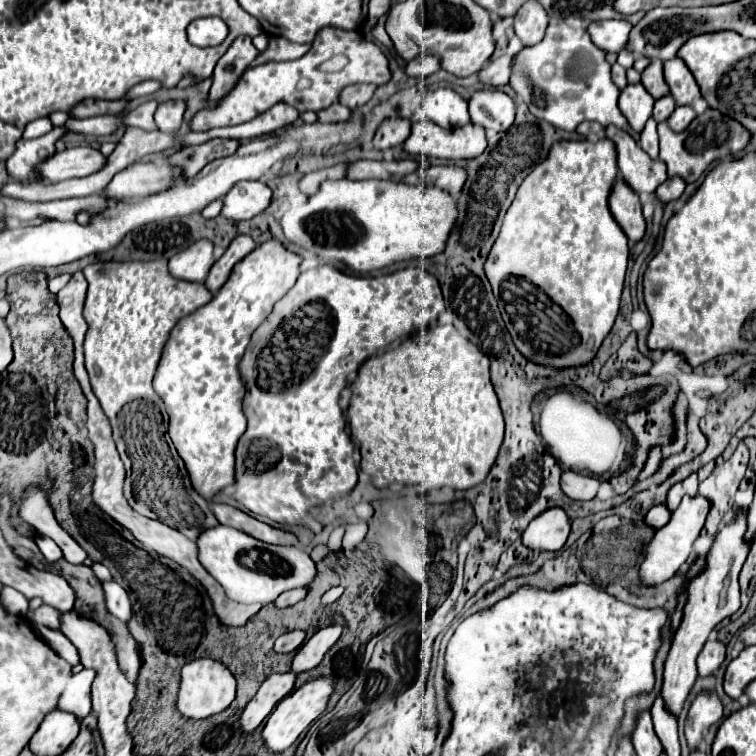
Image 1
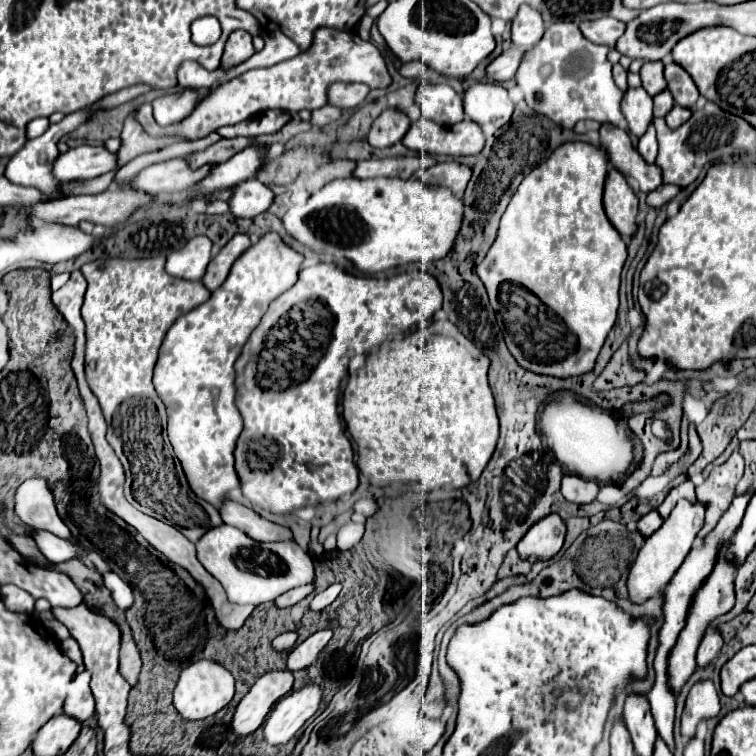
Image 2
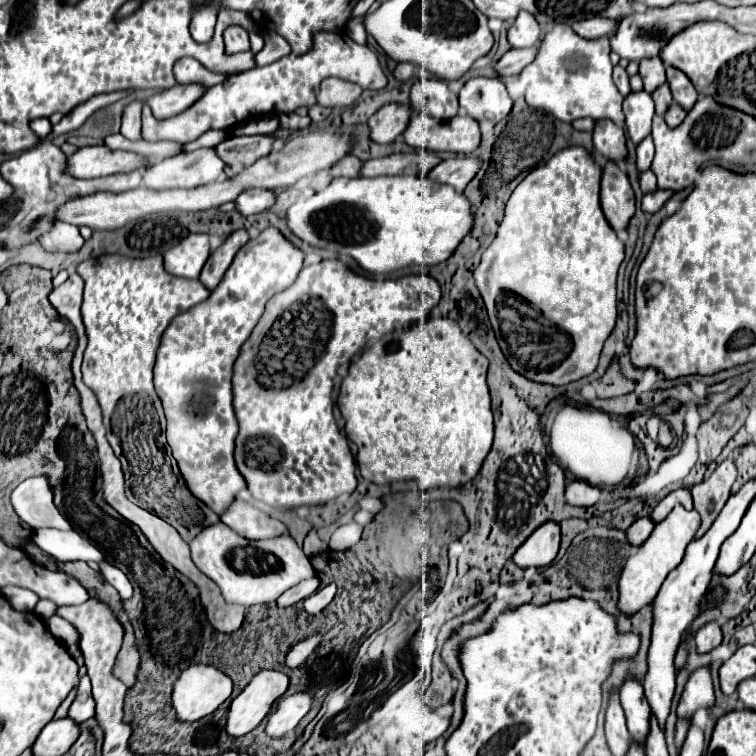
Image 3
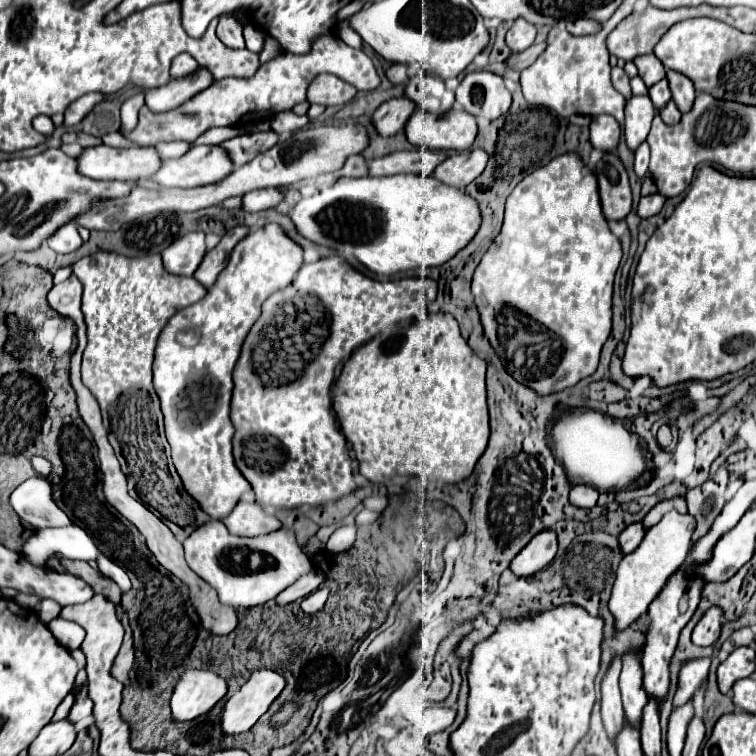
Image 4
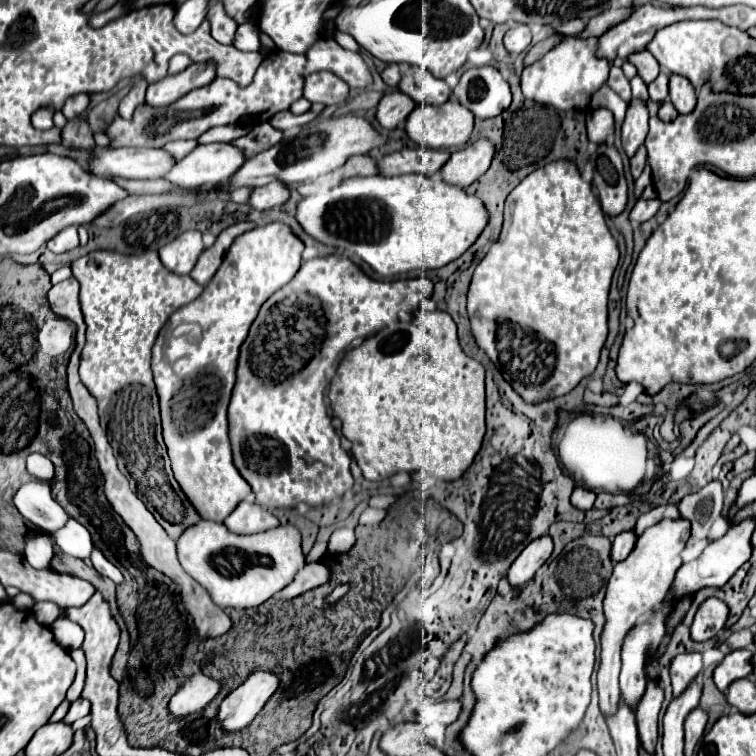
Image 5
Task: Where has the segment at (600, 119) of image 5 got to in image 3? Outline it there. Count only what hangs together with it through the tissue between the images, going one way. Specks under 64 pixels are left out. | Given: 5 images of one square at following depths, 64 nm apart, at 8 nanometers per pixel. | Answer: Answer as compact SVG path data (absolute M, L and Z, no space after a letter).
M598 120L594 128L594 150L602 152L606 160L624 162L628 156L624 130L610 120Z

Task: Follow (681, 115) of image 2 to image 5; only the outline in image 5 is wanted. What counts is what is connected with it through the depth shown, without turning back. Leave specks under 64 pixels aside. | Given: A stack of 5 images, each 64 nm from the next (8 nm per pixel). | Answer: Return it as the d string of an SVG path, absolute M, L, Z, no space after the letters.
M664 100L664 104L662 104L660 110L658 110L658 116L660 116L660 120L664 120L664 122L672 122L672 120L678 116L678 112L676 112L676 108L674 108L674 104L672 104L670 100Z

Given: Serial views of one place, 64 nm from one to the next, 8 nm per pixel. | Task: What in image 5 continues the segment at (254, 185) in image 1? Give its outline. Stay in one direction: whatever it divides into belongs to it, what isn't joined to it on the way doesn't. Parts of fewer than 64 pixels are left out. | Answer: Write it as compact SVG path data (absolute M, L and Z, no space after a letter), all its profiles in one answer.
M268 184L268 186L254 188L250 198L248 198L248 204L254 210L268 210L268 208L282 206L288 200L288 196L290 194L288 194L288 188L284 184Z

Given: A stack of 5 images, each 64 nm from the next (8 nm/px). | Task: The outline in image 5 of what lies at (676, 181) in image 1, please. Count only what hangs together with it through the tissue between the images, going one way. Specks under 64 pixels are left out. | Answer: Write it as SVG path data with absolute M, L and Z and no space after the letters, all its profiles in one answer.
M640 198L640 200L636 202L636 206L632 208L632 212L630 212L630 220L636 220L636 222L646 222L646 220L650 220L650 218L658 212L660 204L662 204L662 202L660 202L658 198L652 198L652 200Z

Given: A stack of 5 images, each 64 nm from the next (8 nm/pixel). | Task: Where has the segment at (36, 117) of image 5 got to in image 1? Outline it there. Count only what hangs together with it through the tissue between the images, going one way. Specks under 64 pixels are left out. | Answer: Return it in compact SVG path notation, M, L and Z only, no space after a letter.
M38 118L25 127L22 138L26 140L38 138L44 136L44 134L48 134L52 128L54 126L52 126L52 122L48 118Z

